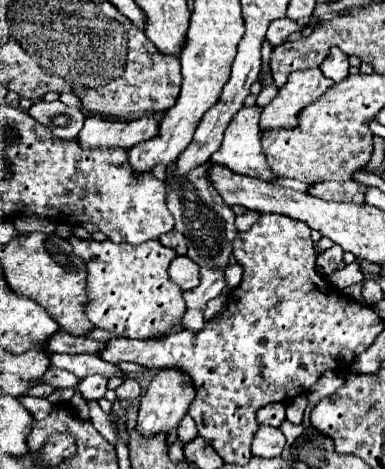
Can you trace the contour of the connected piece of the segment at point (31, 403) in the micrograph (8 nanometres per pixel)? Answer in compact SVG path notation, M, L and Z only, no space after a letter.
M20 396L18 398L22 402L22 406L26 406L26 410L30 410L30 414L34 416L34 420L44 420L50 414L52 404L46 398L32 398L32 396Z

